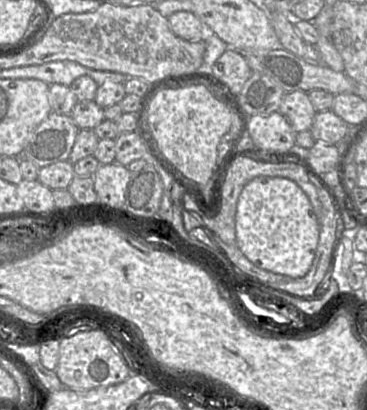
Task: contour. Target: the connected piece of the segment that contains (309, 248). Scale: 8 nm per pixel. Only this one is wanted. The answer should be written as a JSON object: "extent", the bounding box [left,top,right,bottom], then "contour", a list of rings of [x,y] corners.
{"extent":[235,177,319,278],"contour":[[[256,177],[241,191],[235,214],[237,246],[256,267],[291,278],[302,278],[310,270],[318,241],[319,224],[309,198],[292,180],[282,177]]]}

